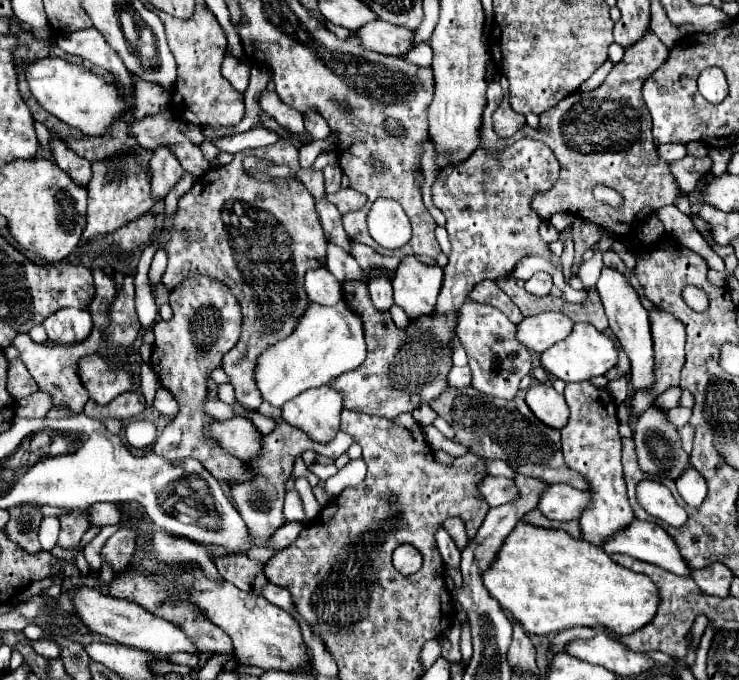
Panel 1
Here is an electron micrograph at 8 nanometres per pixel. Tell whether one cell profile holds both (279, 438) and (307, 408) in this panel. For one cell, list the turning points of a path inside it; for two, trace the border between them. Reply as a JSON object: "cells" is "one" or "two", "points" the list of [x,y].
{"cells":"two","points":[[281,416],[294,427],[299,427],[302,431],[305,431],[314,441],[331,441],[339,431]]}

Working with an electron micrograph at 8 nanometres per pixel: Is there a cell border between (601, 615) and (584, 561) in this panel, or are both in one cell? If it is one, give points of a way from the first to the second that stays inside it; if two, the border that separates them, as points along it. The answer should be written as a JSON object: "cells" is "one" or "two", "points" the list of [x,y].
{"cells":"one","points":[[598,611]]}

